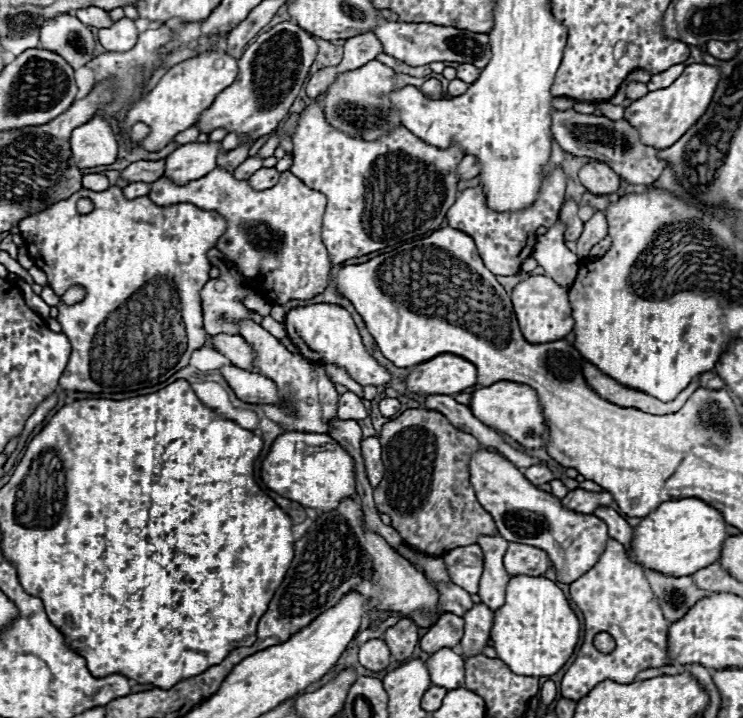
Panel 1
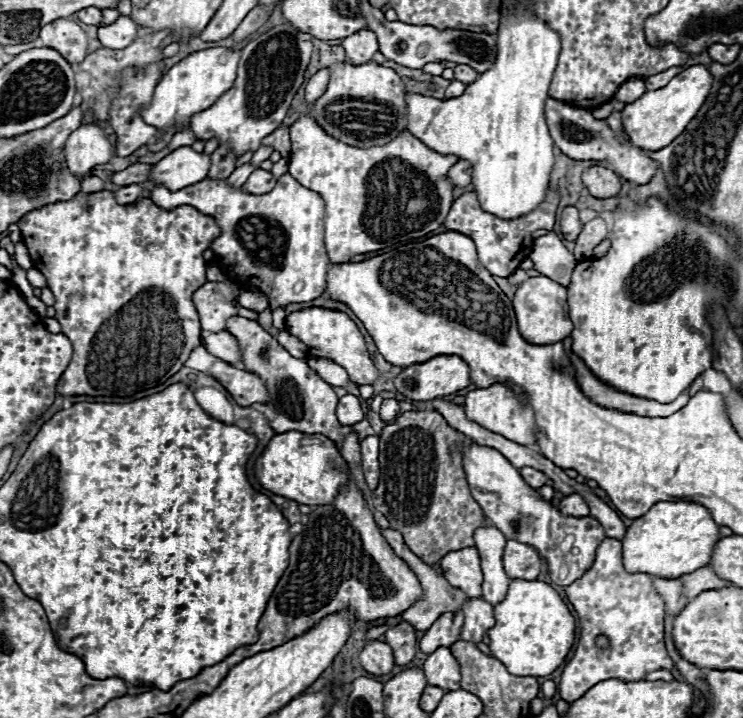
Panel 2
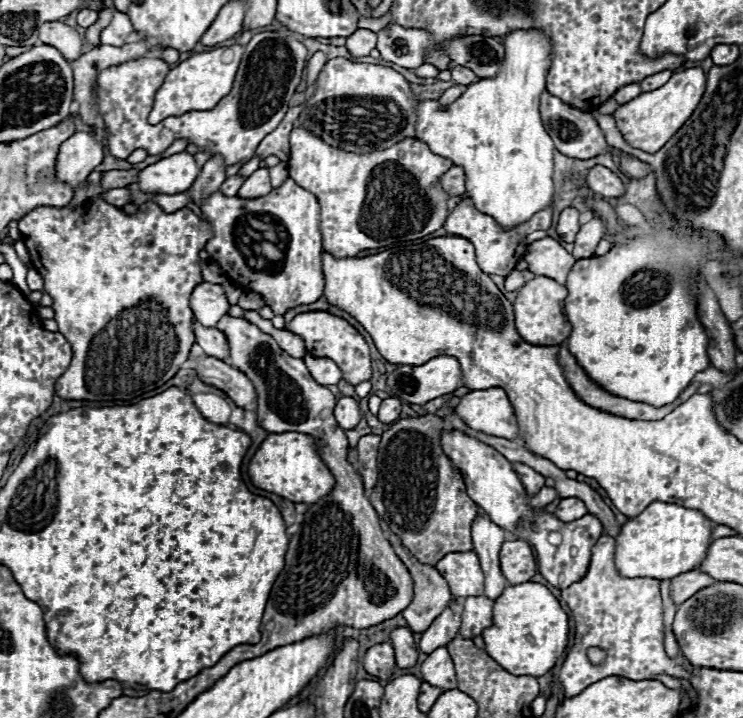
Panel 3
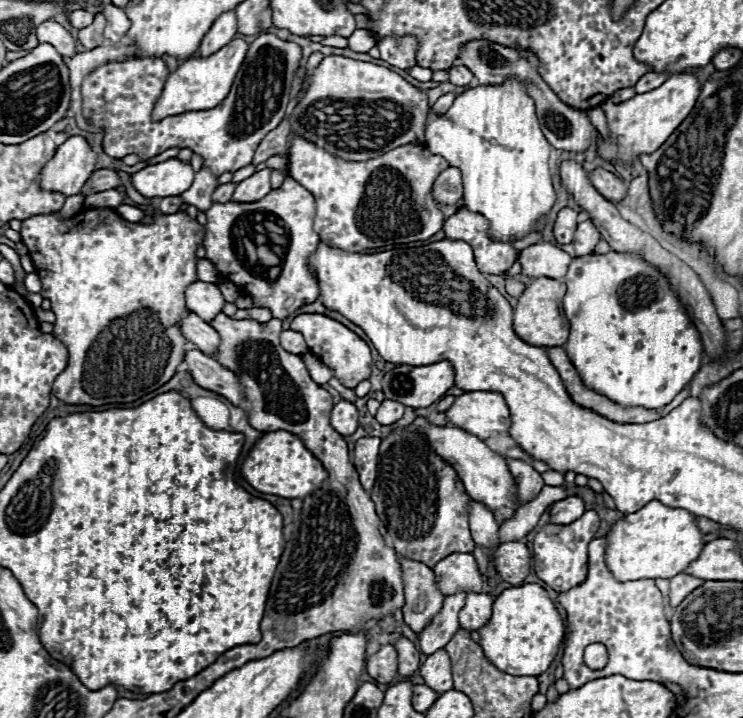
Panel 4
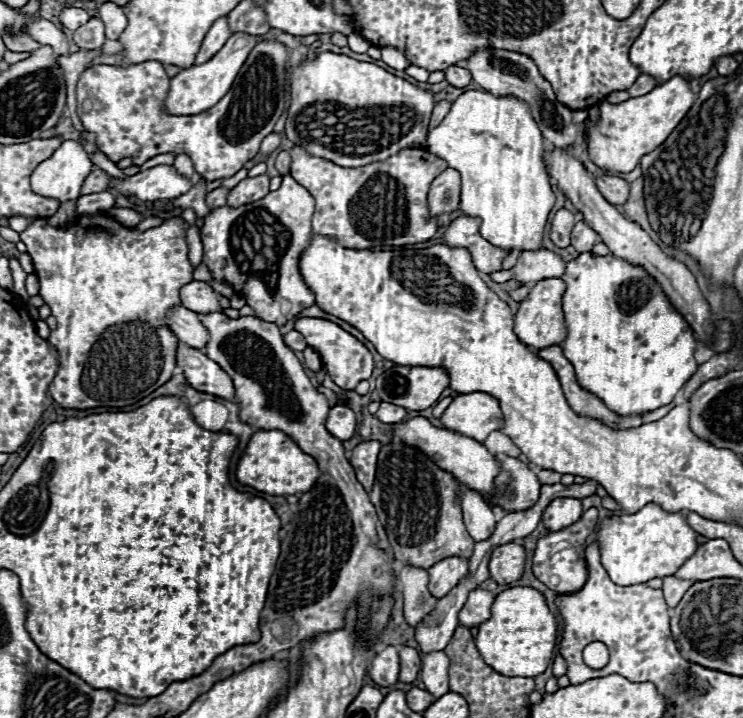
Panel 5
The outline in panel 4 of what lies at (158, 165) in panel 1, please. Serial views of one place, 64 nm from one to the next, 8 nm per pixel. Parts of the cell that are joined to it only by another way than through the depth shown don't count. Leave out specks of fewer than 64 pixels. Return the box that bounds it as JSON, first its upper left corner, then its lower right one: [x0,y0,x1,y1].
[92,168,122,192]

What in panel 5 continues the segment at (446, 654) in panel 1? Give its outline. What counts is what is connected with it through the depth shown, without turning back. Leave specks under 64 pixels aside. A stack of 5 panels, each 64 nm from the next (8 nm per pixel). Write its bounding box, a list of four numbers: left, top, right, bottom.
[420,652,448,698]

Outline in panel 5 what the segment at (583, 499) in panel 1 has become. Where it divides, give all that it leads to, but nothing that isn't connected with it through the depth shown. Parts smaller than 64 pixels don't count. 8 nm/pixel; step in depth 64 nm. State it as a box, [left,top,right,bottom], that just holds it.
[544,498,582,532]

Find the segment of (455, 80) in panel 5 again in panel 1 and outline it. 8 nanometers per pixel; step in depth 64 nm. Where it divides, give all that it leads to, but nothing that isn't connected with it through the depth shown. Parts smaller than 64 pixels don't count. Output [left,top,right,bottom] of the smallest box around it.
[456,64,480,84]

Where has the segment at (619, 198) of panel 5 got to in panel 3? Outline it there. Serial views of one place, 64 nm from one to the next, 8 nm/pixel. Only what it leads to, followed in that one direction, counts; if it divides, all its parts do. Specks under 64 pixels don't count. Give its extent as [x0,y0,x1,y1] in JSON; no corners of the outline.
[586,166,624,198]

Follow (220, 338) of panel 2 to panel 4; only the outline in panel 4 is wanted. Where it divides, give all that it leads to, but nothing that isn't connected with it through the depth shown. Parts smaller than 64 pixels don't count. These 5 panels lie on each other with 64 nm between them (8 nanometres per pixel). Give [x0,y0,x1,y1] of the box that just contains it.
[180,314,220,356]

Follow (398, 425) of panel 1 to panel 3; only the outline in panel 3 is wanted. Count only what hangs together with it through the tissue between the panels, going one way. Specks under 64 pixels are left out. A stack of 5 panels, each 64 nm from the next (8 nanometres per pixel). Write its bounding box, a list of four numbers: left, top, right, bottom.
[372,414,480,566]

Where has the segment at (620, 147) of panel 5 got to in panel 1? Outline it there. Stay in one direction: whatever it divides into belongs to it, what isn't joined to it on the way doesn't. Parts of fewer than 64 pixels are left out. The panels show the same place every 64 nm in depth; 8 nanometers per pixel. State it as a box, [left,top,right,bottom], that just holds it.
[624,64,722,148]

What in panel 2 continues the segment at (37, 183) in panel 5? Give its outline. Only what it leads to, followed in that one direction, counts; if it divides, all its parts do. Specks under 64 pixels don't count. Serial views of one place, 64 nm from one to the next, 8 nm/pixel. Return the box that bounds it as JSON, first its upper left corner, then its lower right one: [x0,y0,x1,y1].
[64,122,114,178]

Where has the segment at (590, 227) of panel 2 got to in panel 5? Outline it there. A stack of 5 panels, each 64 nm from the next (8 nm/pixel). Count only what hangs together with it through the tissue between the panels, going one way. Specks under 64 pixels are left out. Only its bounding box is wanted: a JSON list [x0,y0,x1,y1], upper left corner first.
[572,222,598,254]

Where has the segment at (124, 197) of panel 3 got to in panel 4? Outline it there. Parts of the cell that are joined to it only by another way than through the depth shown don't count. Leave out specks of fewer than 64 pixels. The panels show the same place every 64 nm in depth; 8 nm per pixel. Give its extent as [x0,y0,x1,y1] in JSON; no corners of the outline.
[84,190,124,208]

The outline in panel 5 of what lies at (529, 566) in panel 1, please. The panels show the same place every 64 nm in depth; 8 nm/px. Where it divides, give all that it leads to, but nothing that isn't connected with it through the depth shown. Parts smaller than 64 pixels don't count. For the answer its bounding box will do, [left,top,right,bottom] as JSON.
[488,542,526,584]

